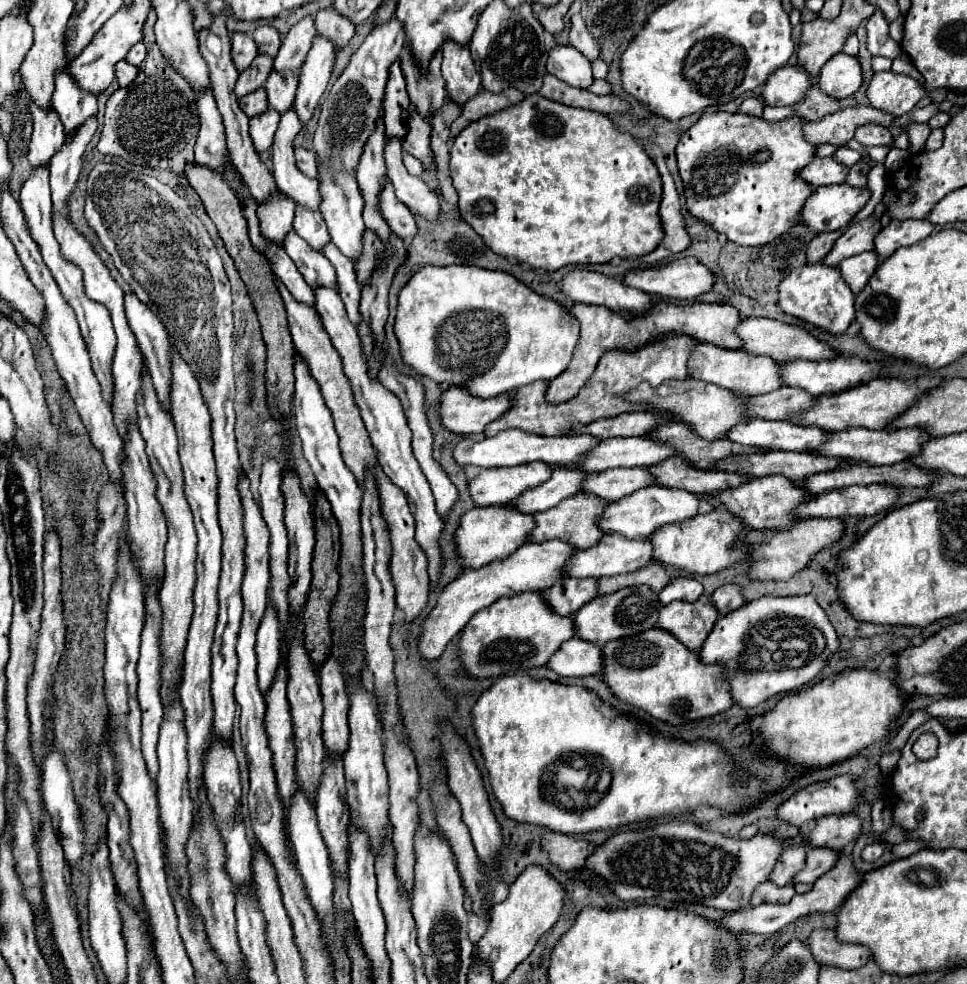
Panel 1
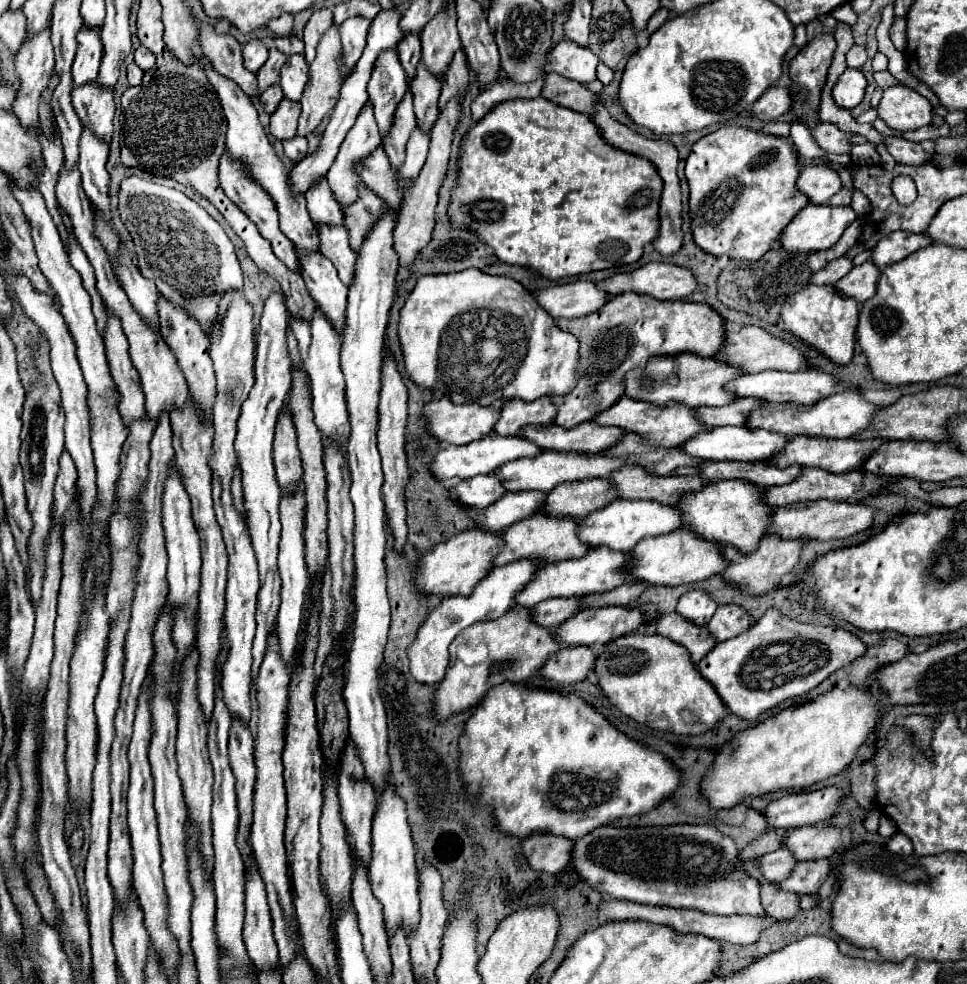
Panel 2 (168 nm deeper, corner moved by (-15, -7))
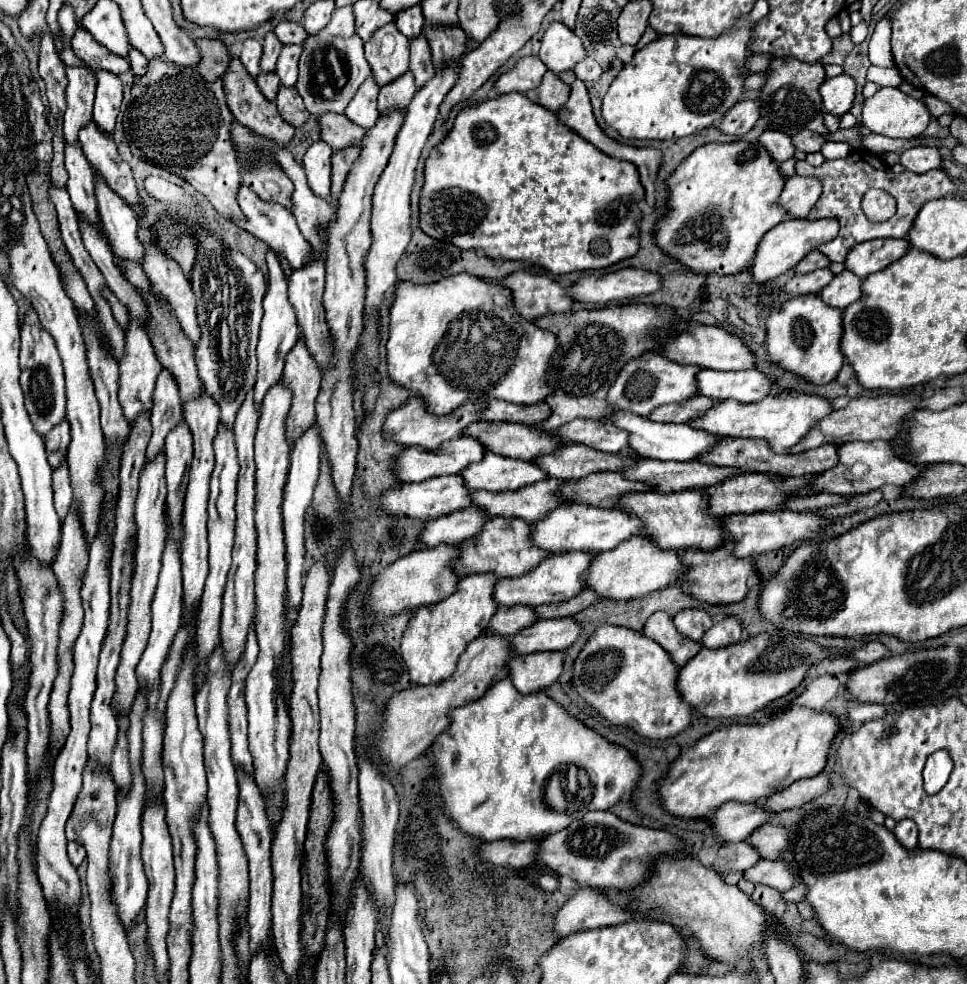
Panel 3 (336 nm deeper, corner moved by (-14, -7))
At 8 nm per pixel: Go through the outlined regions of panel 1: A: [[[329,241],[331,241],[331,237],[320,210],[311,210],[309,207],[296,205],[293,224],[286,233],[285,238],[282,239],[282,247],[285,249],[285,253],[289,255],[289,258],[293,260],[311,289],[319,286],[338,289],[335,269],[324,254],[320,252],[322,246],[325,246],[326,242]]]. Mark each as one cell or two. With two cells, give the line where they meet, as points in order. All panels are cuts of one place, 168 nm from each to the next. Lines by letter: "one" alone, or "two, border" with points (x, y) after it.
A: two, border (291, 228), (302, 239), (319, 251)

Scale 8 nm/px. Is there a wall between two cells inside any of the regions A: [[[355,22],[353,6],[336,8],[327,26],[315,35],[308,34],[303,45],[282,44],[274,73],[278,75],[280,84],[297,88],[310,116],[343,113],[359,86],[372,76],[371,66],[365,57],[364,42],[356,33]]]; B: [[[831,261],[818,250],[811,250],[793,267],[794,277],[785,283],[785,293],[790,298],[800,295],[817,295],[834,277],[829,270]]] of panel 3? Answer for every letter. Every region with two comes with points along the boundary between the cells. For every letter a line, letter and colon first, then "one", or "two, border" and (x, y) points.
A: two, border (302, 45), (297, 64), (297, 79), (294, 86)
B: two, border (827, 268), (816, 268), (809, 272), (795, 274)

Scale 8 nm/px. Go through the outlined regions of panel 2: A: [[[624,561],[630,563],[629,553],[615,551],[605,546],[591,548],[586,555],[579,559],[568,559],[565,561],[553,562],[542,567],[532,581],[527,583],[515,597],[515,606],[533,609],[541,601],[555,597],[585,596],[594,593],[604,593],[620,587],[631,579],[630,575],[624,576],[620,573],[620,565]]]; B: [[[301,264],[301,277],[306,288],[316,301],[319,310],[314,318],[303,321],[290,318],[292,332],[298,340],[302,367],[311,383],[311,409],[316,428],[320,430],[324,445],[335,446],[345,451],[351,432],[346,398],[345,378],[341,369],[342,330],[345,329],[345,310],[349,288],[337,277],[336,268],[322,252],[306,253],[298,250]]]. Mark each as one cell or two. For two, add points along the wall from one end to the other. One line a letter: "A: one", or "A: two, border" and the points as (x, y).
A: one
B: two, border (319, 309), (329, 323), (341, 333)

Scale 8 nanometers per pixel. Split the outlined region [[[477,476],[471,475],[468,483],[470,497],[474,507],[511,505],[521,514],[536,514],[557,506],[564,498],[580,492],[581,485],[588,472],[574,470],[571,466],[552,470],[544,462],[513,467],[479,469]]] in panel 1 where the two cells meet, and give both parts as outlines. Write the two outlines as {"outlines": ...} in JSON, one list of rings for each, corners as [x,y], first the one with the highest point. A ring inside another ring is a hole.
{"outlines":[[[[533,462],[530,465],[513,467],[496,467],[479,469],[477,476],[471,475],[468,483],[470,497],[474,507],[506,506],[525,490],[529,490],[551,478],[552,469],[544,462]]],[[[571,466],[552,470],[549,480],[518,494],[510,502],[510,505],[521,514],[532,515],[536,512],[544,512],[557,506],[564,498],[569,498],[580,492],[587,475],[588,472],[574,470]]]]}

